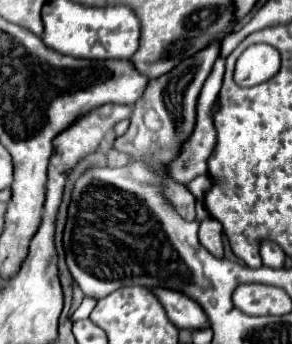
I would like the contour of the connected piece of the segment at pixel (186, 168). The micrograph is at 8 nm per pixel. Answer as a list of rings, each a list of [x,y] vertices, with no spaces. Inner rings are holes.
[[[219,58],[209,74],[209,78],[205,80],[203,88],[201,88],[201,94],[199,94],[199,100],[197,100],[197,118],[195,118],[195,128],[191,132],[191,138],[187,138],[183,142],[183,148],[181,148],[181,154],[179,158],[171,160],[171,164],[165,168],[167,176],[171,180],[175,180],[177,184],[189,184],[193,178],[197,178],[199,174],[205,174],[207,172],[207,158],[211,156],[215,144],[217,144],[217,132],[215,132],[215,126],[213,126],[213,118],[211,118],[211,108],[217,100],[217,94],[221,90],[221,80],[223,80],[223,70],[225,70],[225,60]]]

